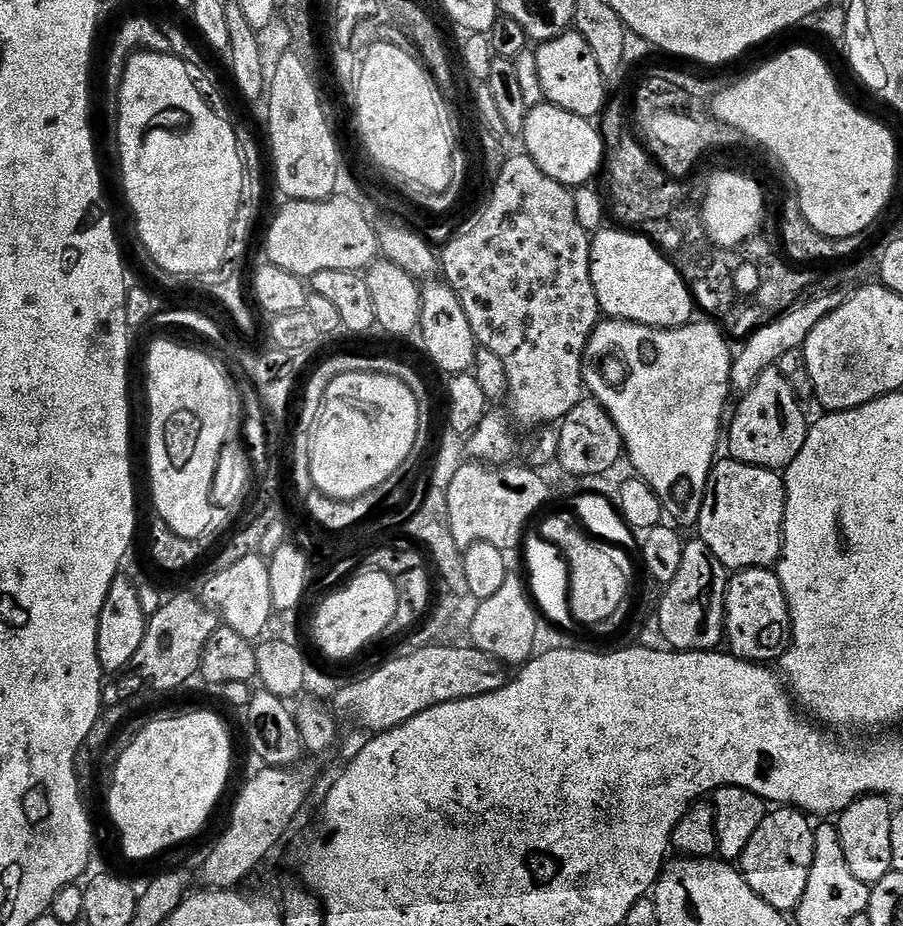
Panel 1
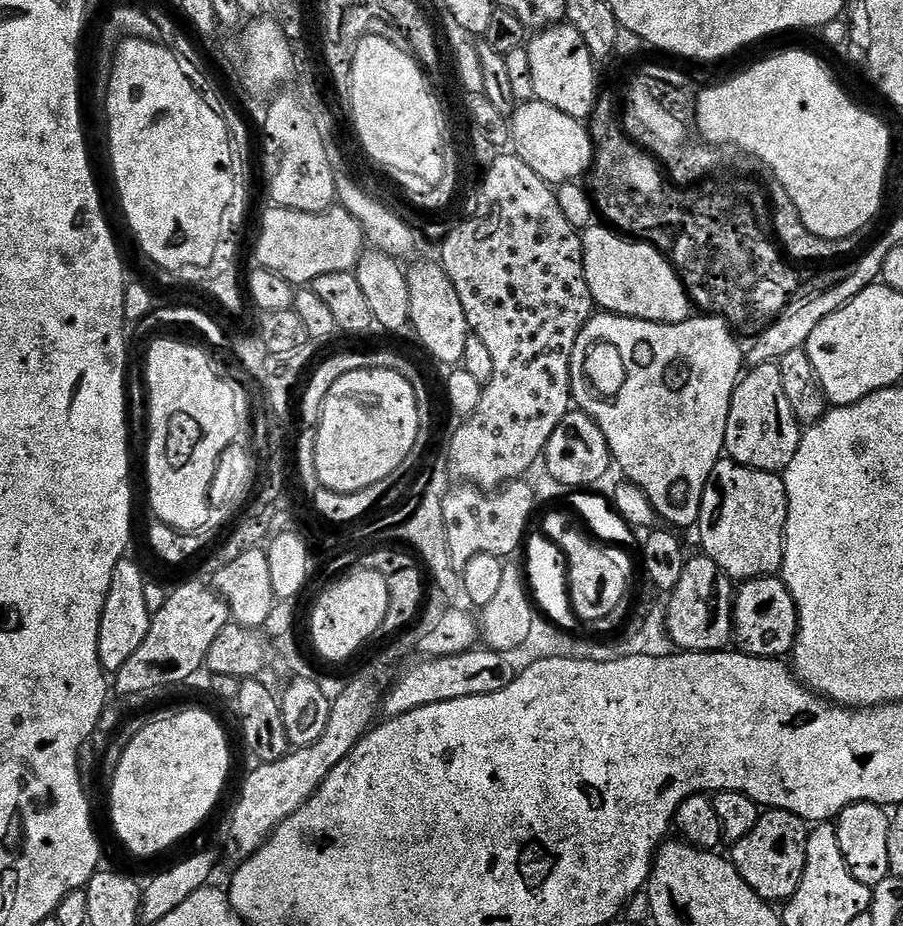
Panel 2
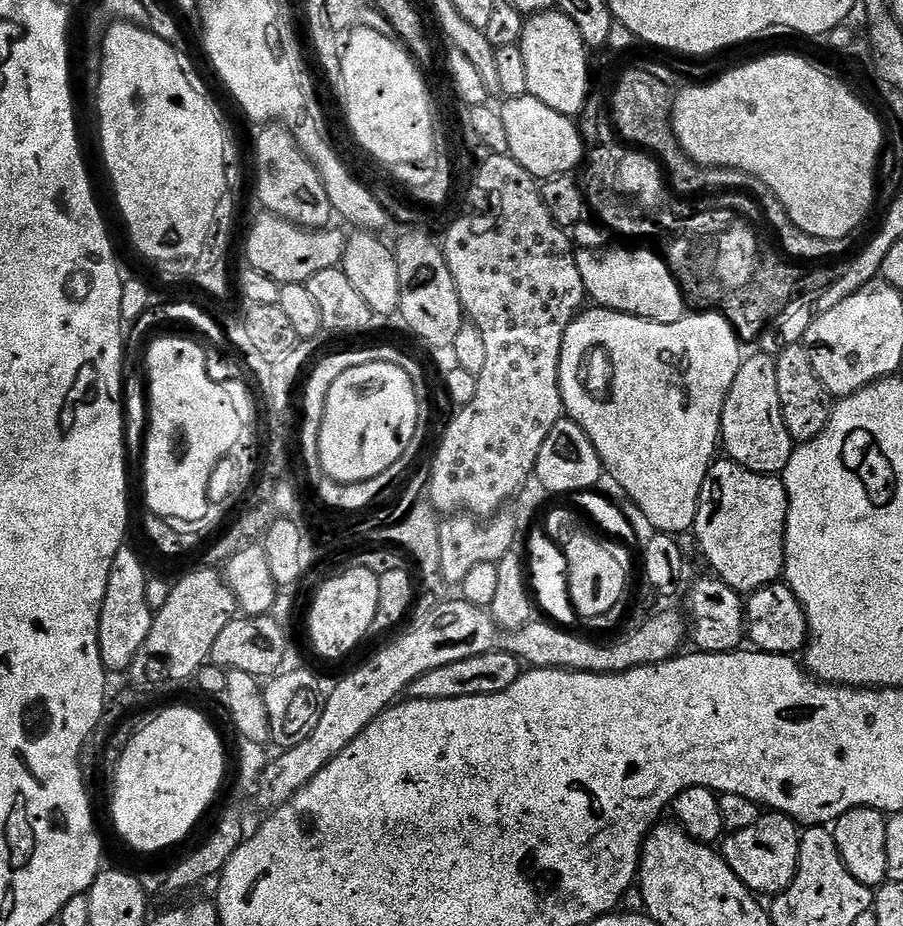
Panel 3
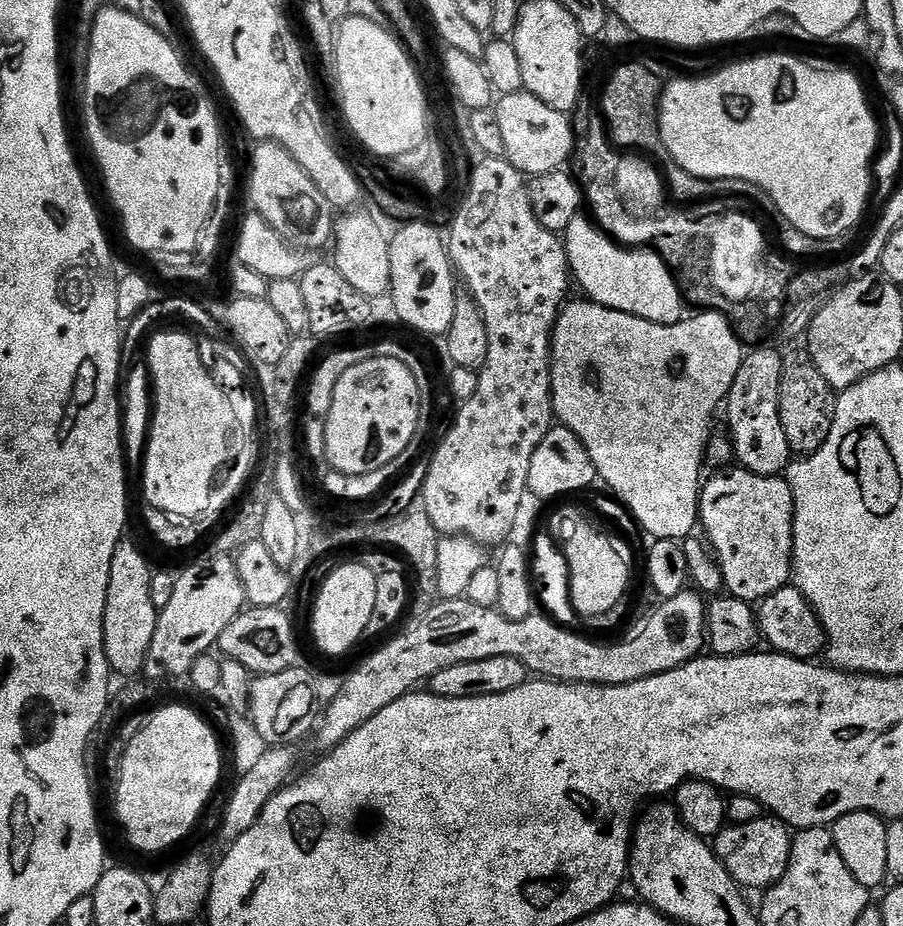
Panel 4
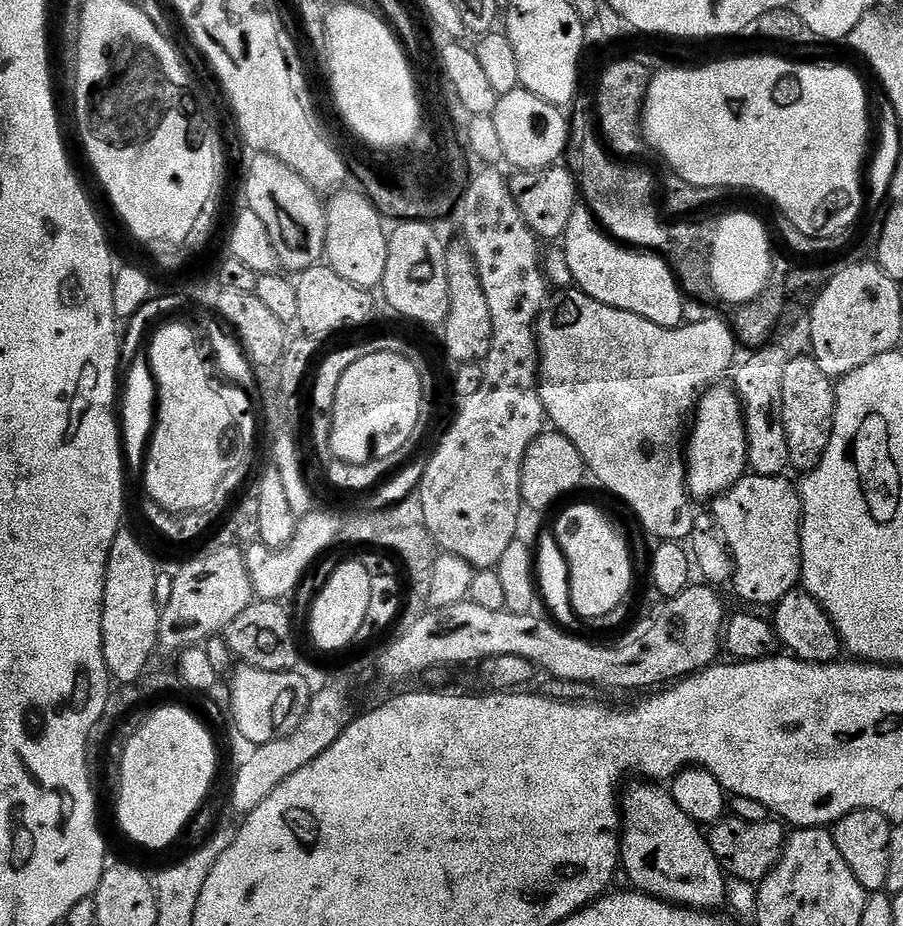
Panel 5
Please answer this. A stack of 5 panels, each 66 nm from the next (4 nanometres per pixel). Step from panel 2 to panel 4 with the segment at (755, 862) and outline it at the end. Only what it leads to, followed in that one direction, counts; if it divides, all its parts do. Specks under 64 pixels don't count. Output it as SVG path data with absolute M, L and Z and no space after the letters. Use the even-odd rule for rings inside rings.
M761 814L754 822L728 824L714 838L714 847L716 857L722 862L722 866L726 866L726 870L736 879L741 889L767 890L786 874L793 839L793 829L784 821L771 814Z

